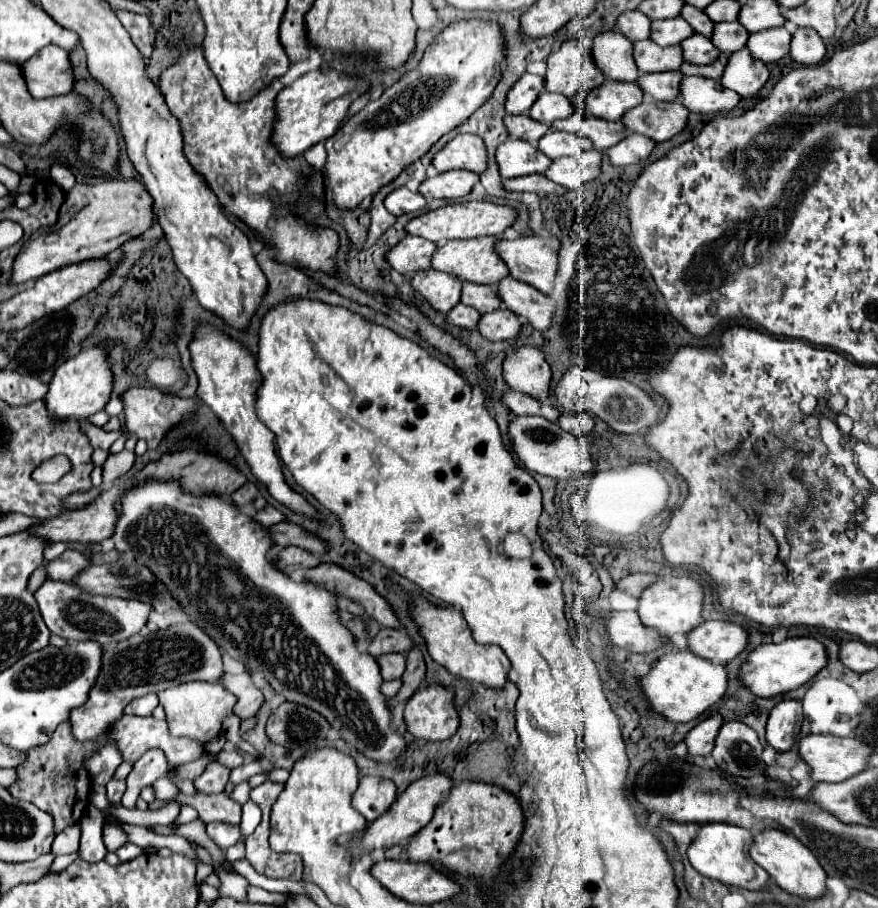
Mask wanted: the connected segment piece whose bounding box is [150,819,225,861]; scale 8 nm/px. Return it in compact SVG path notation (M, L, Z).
M200 819L172 828L170 825L155 825L150 829L154 833L161 835L178 835L186 838L190 842L197 842L200 846L211 853L213 861L225 861L225 853L213 843L206 833L205 824Z

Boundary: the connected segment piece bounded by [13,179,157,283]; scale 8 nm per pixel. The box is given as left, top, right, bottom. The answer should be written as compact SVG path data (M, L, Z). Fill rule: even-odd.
M109 179L109 181L101 181L101 183L93 183L93 185L83 185L77 183L67 195L75 195L75 207L71 209L71 205L67 205L67 221L59 221L63 223L59 229L55 229L55 233L49 235L41 235L37 239L29 239L27 245L23 245L21 253L15 259L13 265L13 283L25 283L29 279L39 279L55 269L61 269L65 265L71 263L79 263L85 259L95 259L95 257L105 257L107 253L119 249L123 243L143 235L155 221L157 221L157 213L153 209L153 197L149 195L149 191L145 189L145 185L141 181L133 181L133 179Z

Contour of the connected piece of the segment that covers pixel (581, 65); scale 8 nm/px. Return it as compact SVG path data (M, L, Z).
M577 39L561 43L559 51L547 57L547 73L543 79L547 91L573 99L577 91L591 91L599 87L603 79L605 77L591 61L591 51L587 51Z

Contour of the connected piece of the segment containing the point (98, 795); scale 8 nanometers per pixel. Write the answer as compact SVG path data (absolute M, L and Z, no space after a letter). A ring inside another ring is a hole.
M93 785L91 787L91 803L97 807L97 809L107 809L107 807L111 807L111 805L107 805L107 795L105 795L105 791L103 791L103 787L97 787L97 785Z

